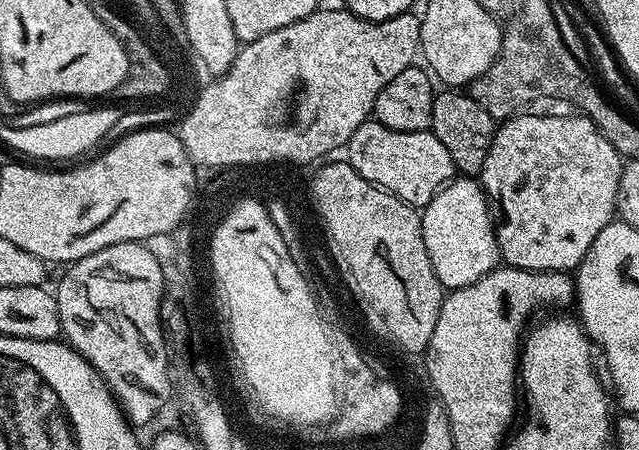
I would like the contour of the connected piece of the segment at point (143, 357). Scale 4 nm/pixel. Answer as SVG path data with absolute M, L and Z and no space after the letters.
M123 241L102 247L102 251L94 251L80 261L73 261L65 269L68 270L54 288L54 296L67 344L92 364L133 426L150 424L163 411L164 404L173 400L169 373L170 346L162 320L164 277L158 259L144 243Z

